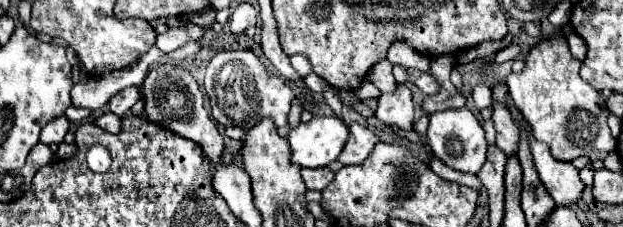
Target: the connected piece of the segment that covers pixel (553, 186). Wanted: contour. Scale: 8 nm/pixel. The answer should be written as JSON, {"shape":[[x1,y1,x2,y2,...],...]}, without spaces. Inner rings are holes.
{"shape":[[529,134,529,144,531,144,531,154,539,172,541,182,545,184,547,192,555,200,557,206,575,206,581,200,581,194,585,190,585,184,579,178,579,170,573,164,567,162,557,162,551,158,547,146,541,142,535,142]]}

